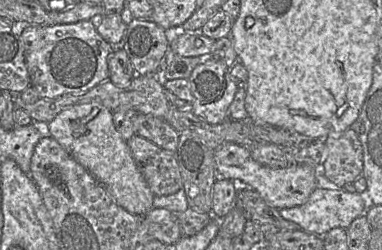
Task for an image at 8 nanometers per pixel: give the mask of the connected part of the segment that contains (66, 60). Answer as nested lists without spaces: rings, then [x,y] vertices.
[[[91,20],[70,24],[29,24],[20,35],[31,85],[41,98],[85,93],[109,80],[108,59],[115,47],[97,32]]]

